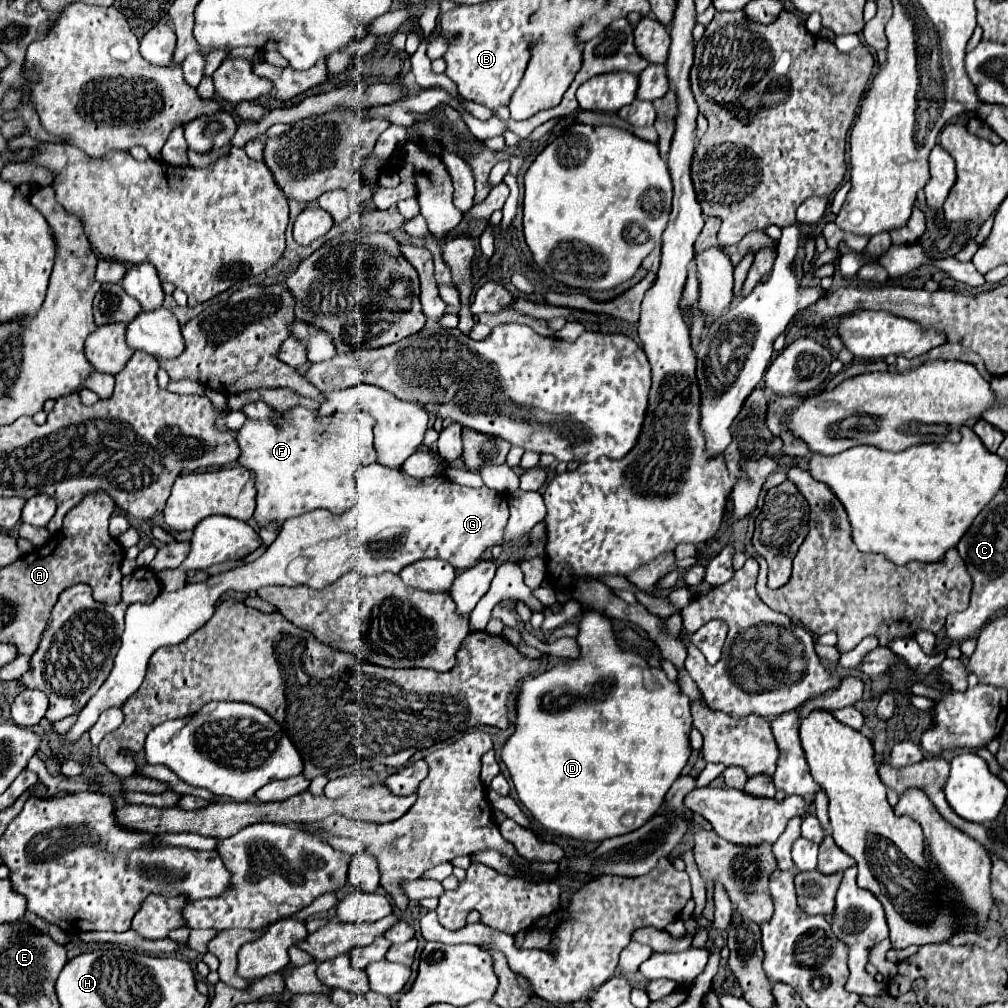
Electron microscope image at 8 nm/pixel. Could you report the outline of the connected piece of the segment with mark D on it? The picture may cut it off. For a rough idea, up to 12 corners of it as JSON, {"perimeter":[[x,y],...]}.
{"perimeter":[[582,605],[502,747],[544,829],[642,827],[690,759],[690,699]]}

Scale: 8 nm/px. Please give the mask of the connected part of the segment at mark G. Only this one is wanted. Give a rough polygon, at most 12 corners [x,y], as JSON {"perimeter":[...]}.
{"perimeter":[[378,463],[354,505],[284,523],[256,561],[130,605],[112,673],[62,737],[122,707],[222,593],[324,589],[504,545],[508,497]]}

